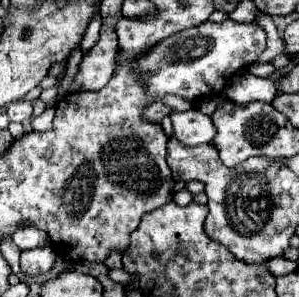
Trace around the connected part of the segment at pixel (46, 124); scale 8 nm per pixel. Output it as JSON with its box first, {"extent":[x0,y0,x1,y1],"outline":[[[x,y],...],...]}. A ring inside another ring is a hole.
{"extent":[33,107,55,131],"outline":[[[47,107],[39,117],[33,119],[33,129],[35,131],[47,131],[53,127],[53,119],[55,119],[55,109]]]}

